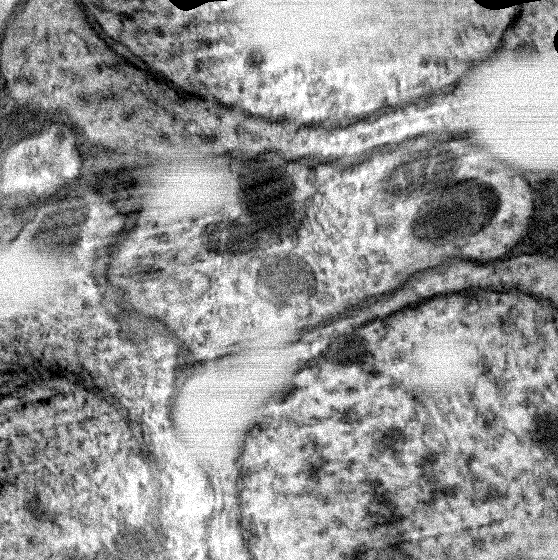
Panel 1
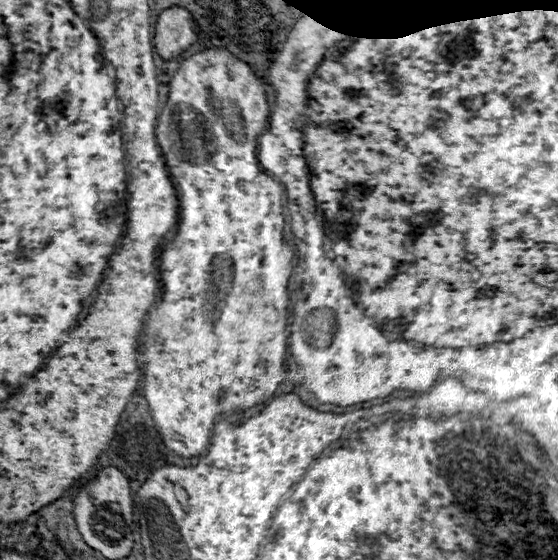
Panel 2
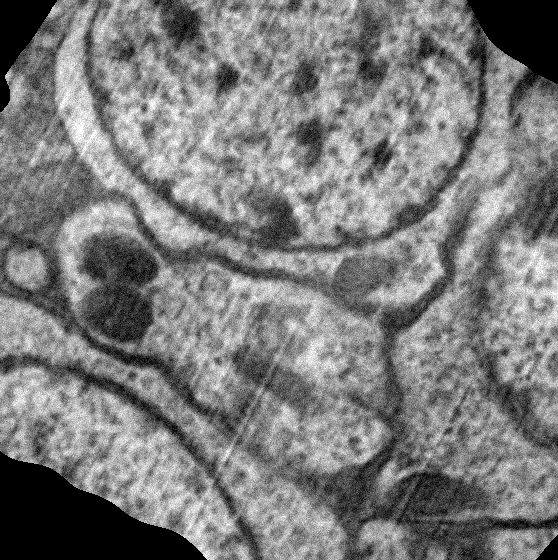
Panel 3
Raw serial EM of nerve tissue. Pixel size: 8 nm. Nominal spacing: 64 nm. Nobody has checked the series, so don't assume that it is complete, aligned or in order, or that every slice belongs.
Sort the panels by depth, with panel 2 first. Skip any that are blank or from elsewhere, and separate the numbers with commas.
2, 3, 1

